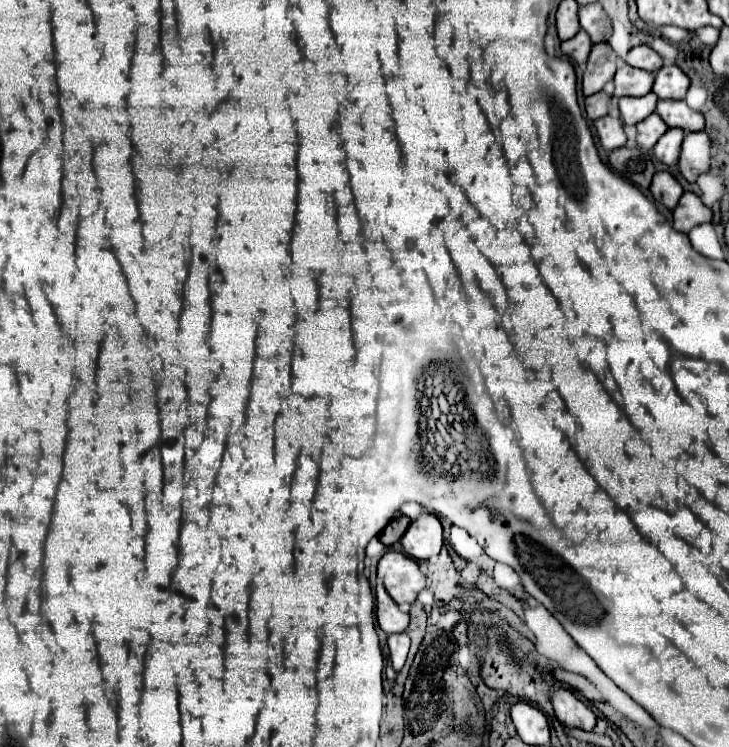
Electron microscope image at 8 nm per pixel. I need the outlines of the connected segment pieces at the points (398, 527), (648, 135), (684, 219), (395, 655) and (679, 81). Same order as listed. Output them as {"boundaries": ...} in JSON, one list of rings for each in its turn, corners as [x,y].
{"boundaries":[[[[399,515],[399,517],[395,517],[393,521],[389,521],[387,523],[387,527],[379,533],[379,541],[383,543],[383,545],[393,545],[395,541],[399,541],[401,537],[403,537],[403,533],[407,531],[407,527],[409,527],[409,523],[411,523],[411,519],[409,517],[405,517],[405,515]]],[[[653,113],[651,117],[643,119],[639,125],[637,125],[637,135],[635,135],[635,143],[641,151],[651,151],[655,147],[655,143],[659,141],[659,137],[667,131],[669,127],[663,123],[663,119]]],[[[683,193],[677,207],[673,209],[673,227],[681,233],[689,233],[695,225],[711,221],[713,213],[701,203],[695,193]]],[[[405,631],[389,635],[387,643],[389,643],[389,649],[391,649],[393,669],[399,671],[405,665],[405,659],[407,659],[407,653],[409,653],[409,635]]],[[[661,67],[655,73],[655,83],[653,83],[653,93],[659,99],[683,99],[689,89],[689,77],[677,67]]]]}

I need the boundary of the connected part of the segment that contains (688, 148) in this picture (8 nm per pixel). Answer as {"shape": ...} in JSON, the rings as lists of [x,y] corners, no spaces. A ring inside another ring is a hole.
{"shape":[[[705,131],[685,135],[677,167],[689,183],[695,183],[701,173],[709,171],[709,137]]]}

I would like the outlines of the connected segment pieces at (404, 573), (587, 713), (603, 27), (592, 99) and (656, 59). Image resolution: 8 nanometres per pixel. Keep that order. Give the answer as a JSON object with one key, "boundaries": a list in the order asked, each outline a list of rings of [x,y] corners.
{"boundaries":[[[[387,551],[379,561],[377,575],[397,605],[413,603],[425,587],[425,575],[421,573],[417,561],[405,553]]],[[[553,683],[549,687],[549,697],[557,719],[565,727],[579,727],[583,731],[591,731],[595,727],[595,721],[597,721],[595,713],[583,701],[579,701],[569,687],[561,683]]],[[[589,3],[589,5],[579,7],[579,23],[589,33],[593,43],[609,41],[609,37],[613,33],[611,19],[607,17],[607,13],[603,11],[603,7],[599,3]]],[[[599,91],[595,95],[589,95],[585,99],[585,111],[587,111],[587,117],[591,121],[595,121],[599,117],[605,117],[607,111],[609,111],[609,95],[605,95],[603,91]]],[[[639,45],[639,47],[633,47],[627,57],[625,57],[625,63],[631,65],[631,67],[637,67],[637,69],[645,69],[649,73],[655,73],[663,61],[661,57],[647,45]]]]}

